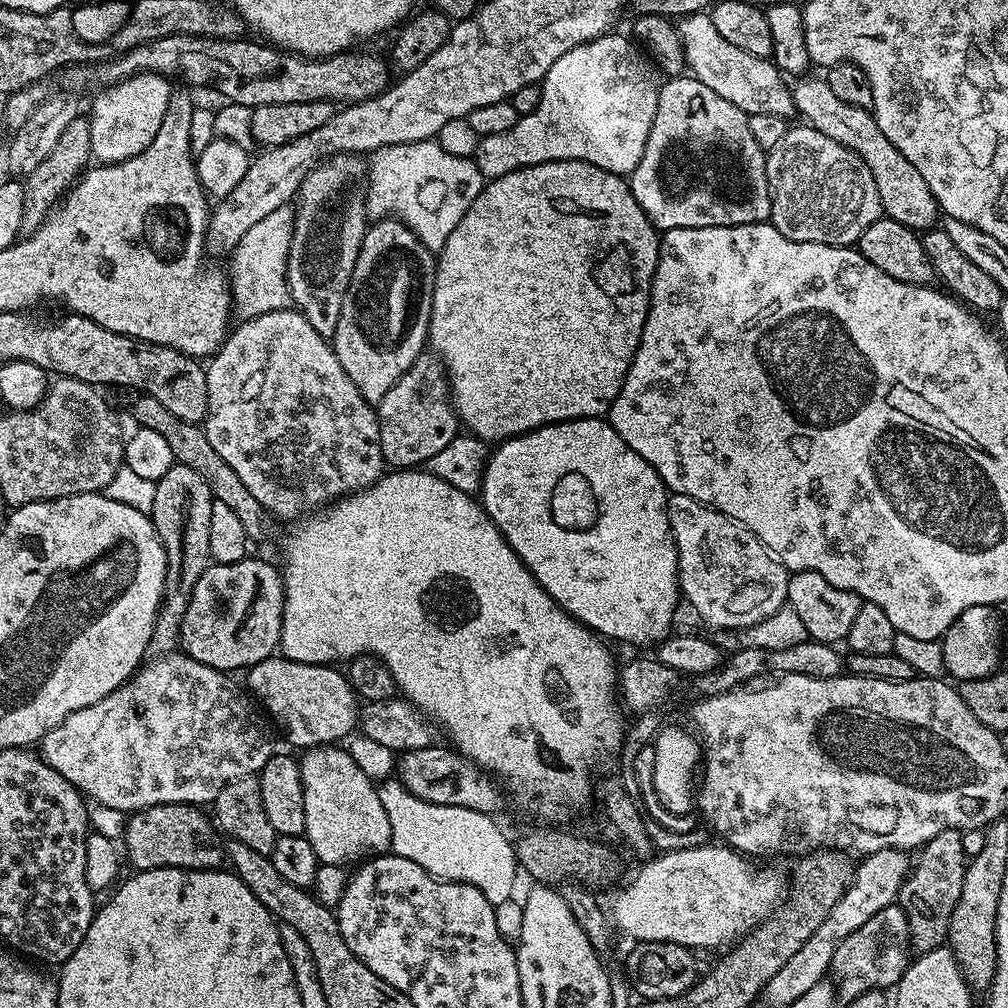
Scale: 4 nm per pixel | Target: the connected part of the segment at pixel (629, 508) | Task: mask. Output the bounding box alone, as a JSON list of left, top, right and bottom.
[478,418,681,645]

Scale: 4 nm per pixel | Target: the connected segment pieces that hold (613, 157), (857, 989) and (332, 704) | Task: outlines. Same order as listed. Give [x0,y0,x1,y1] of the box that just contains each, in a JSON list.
[[474,35,661,178],[830,903,913,1002],[247,654,360,750]]

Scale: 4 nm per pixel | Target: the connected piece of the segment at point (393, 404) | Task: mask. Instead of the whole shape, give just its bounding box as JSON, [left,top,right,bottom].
[378,350,458,470]

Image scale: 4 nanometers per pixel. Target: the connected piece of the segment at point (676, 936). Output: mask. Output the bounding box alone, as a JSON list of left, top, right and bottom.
[610,843,789,950]

